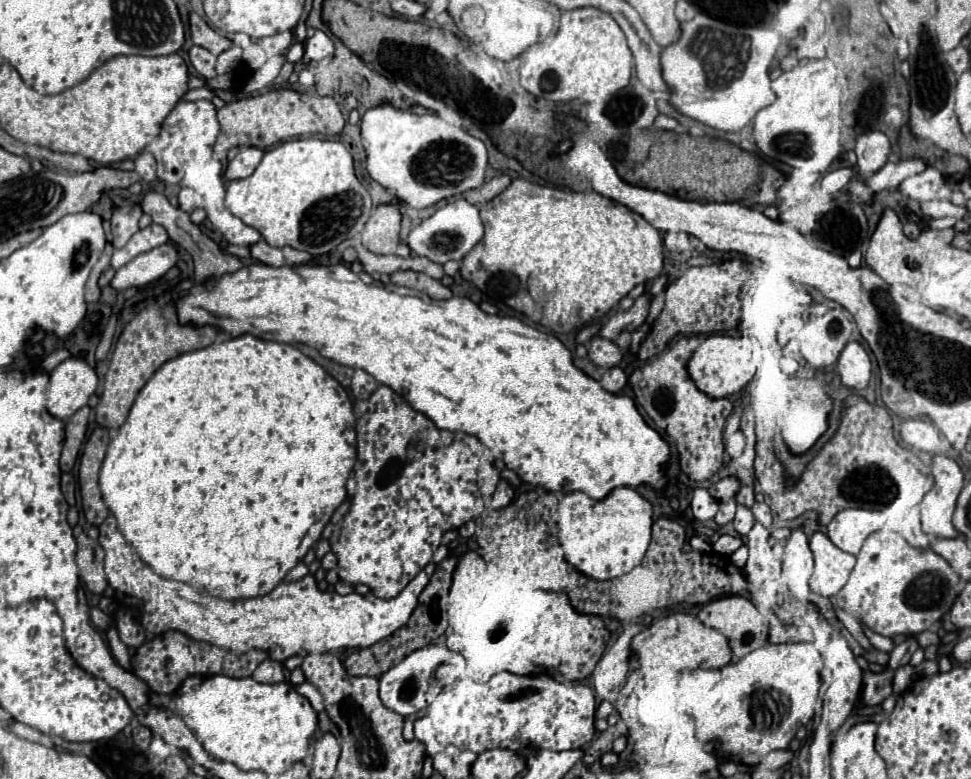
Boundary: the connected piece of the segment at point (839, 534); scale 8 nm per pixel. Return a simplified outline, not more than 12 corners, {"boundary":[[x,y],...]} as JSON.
{"boundary":[[843,509],[827,537],[857,555],[867,535],[883,527],[881,511]]}

